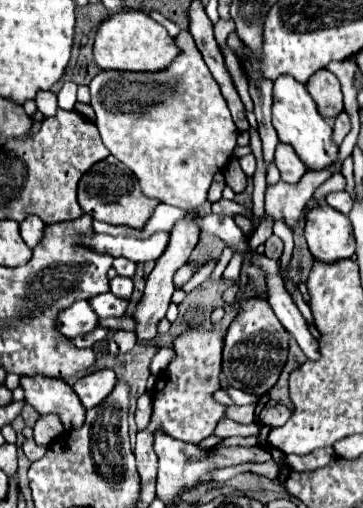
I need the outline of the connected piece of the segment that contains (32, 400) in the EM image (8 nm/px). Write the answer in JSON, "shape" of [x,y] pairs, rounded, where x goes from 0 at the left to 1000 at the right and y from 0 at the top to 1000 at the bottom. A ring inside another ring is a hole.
{"shape":[[[127,740],[55,744],[55,760],[66,764],[66,783],[94,807],[116,819],[154,815],[182,850],[215,846],[237,827],[237,807],[215,787],[198,760],[176,748],[127,748]]]}

